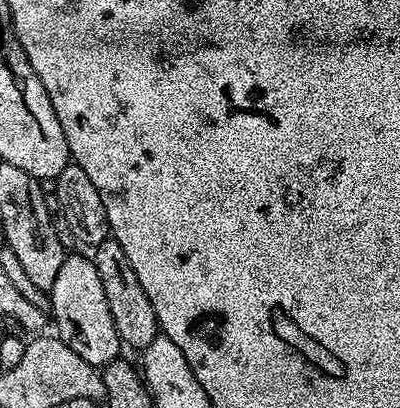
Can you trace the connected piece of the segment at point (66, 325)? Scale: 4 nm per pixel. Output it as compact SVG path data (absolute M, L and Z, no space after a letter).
M77 253L67 254L66 259L60 265L60 271L56 273L56 282L52 284L52 289L48 293L50 296L49 314L52 316L52 323L58 326L57 338L63 339L72 349L72 353L77 353L79 357L84 357L88 365L99 369L107 367L113 359L119 358L124 344L122 338L116 333L116 321L112 321L112 309L108 309L108 297L104 297L104 285L100 285L100 273L96 273L96 265L93 258Z

